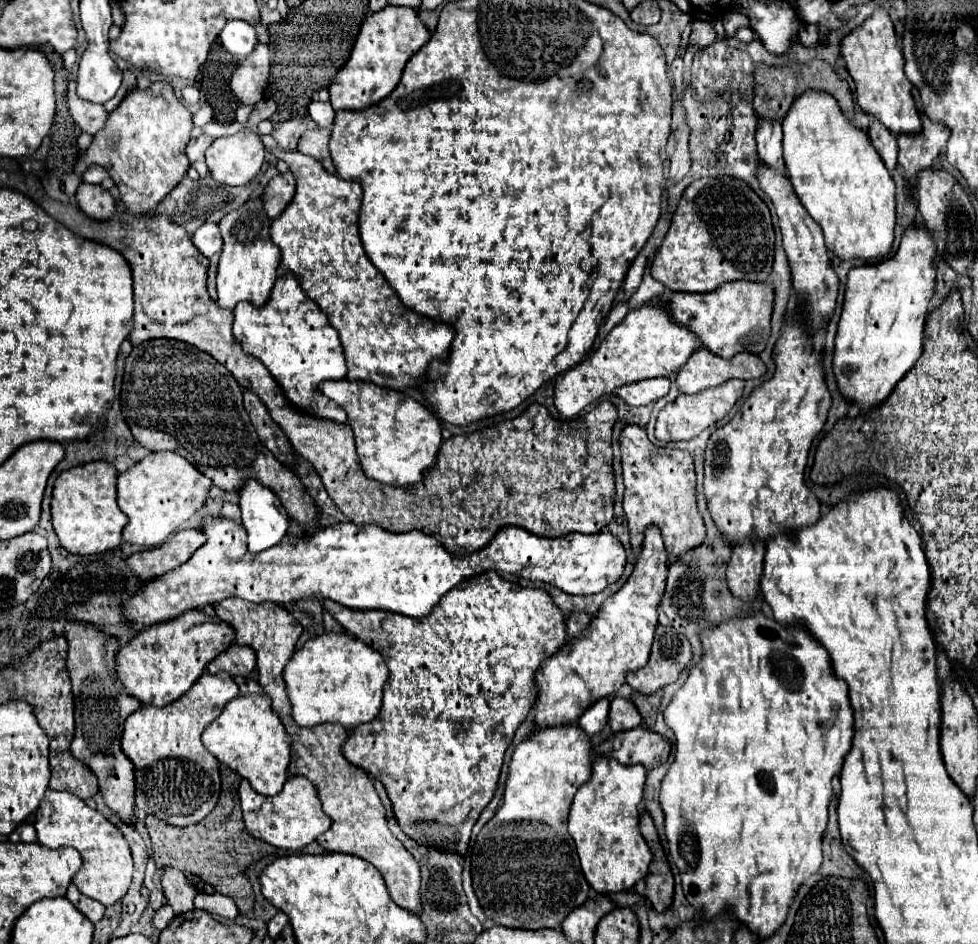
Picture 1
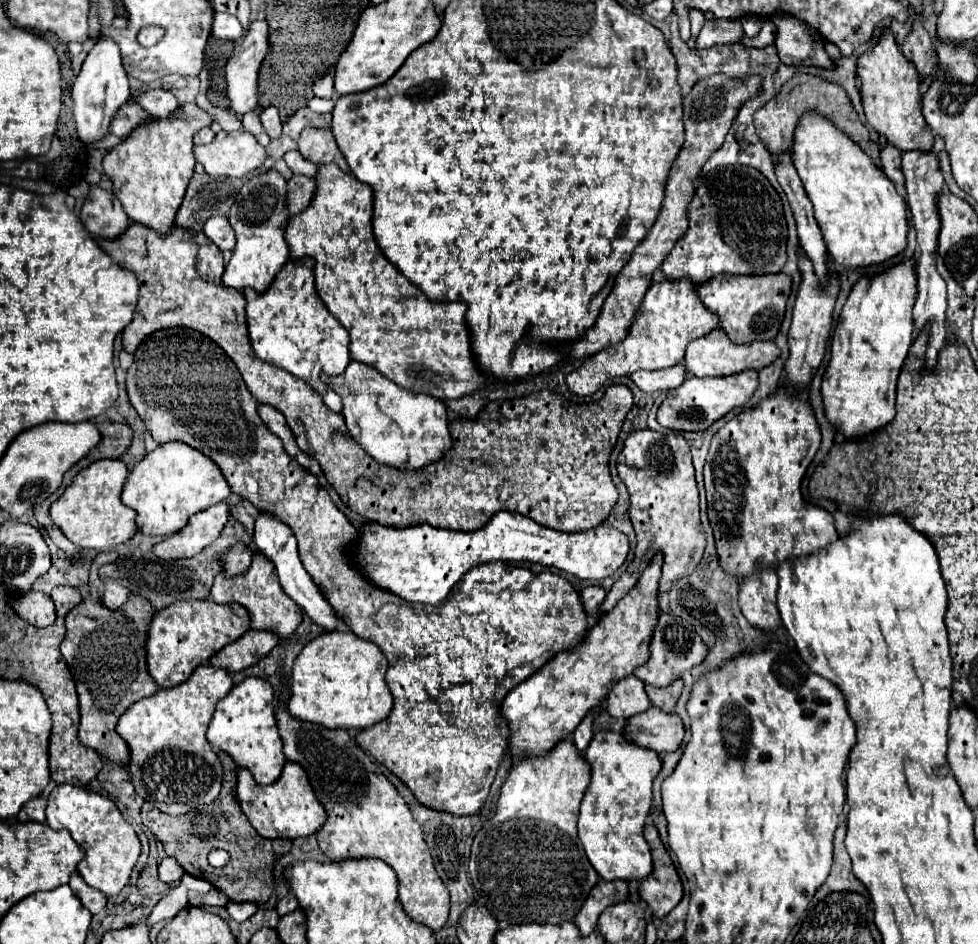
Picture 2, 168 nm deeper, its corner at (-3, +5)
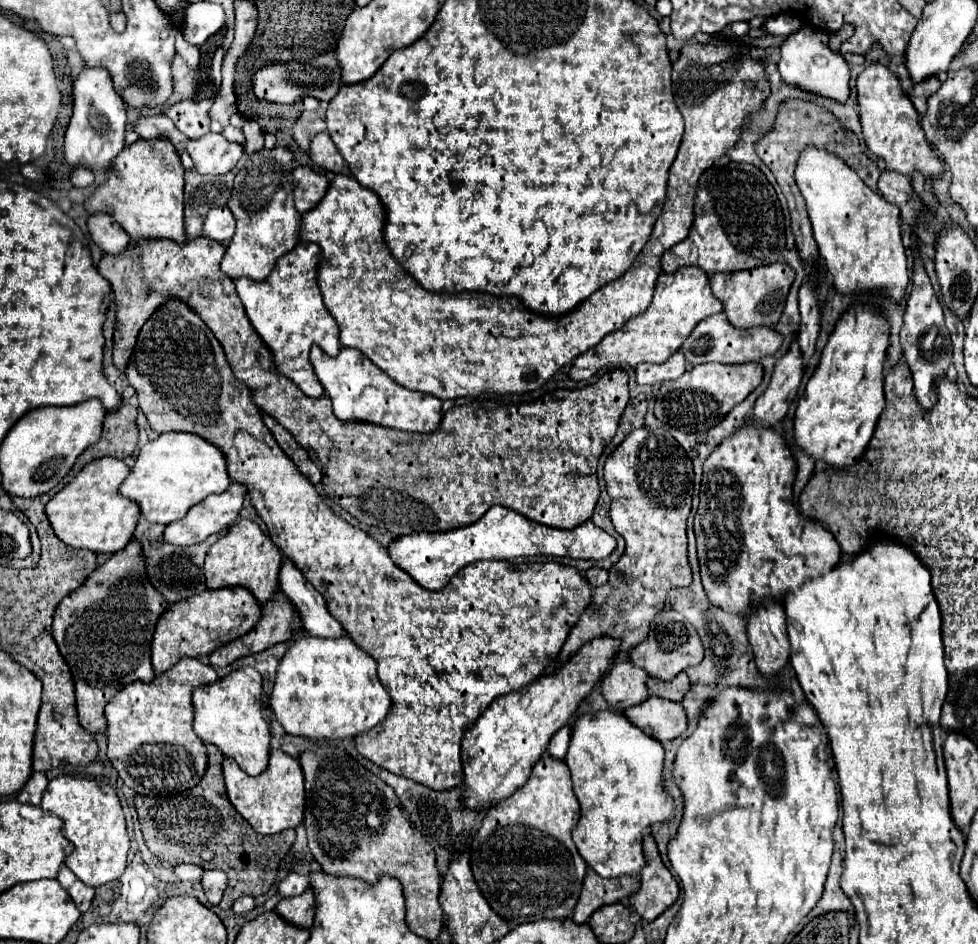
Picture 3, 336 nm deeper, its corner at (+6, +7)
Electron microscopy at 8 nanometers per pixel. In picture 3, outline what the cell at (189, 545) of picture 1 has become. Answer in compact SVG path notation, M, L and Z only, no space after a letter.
M231 482L227 492L205 498L201 504L195 504L183 520L169 524L165 528L163 540L175 546L193 546L211 534L221 532L237 518L245 492L247 490L241 484Z

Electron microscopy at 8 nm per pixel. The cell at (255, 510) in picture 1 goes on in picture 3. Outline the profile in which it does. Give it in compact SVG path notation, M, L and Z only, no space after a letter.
M283 558L281 562L279 588L287 596L287 600L297 608L303 628L311 636L339 638L343 634L341 624L327 610L325 598L319 596L313 584L307 582L303 572L289 558Z

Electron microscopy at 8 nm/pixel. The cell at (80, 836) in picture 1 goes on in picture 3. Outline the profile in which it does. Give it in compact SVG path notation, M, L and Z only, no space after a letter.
M55 776L43 794L41 808L63 820L63 836L75 844L75 850L67 856L65 864L83 884L97 888L121 878L127 864L129 834L125 830L125 816L119 798L109 784L99 784L85 778Z

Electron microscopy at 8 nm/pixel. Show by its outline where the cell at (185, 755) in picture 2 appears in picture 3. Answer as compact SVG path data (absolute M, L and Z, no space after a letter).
M183 658L169 672L157 676L151 684L131 682L127 688L123 688L119 694L111 698L111 702L105 708L107 742L109 742L107 756L113 768L123 778L123 782L129 788L133 788L137 794L163 796L171 792L183 792L195 788L203 780L203 774L207 772L207 752L205 752L205 744L195 736L191 728L195 714L191 696L195 688L211 684L215 680L217 680L217 672L209 664L205 664L199 658Z

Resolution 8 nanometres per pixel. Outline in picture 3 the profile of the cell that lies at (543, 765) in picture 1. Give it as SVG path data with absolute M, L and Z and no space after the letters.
M545 754L533 766L531 778L525 782L525 786L505 800L491 804L491 808L485 812L479 830L471 840L471 872L491 910L507 920L509 928L545 918L571 918L587 872L587 864L571 840L571 828L577 824L577 820L579 802L571 788L569 768L563 760L549 754Z

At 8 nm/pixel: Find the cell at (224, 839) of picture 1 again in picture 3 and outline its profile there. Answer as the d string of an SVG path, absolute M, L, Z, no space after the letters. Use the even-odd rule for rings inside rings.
M207 744L209 754L209 768L199 786L187 790L185 794L165 794L165 796L135 796L135 808L139 814L141 830L147 848L159 858L169 862L171 866L177 864L199 864L205 870L217 868L227 872L229 884L223 894L223 900L219 904L221 910L231 910L231 904L241 896L261 896L265 894L277 874L277 866L281 858L289 852L289 848L295 842L295 830L285 830L281 834L273 836L261 836L257 834L231 806L221 764L225 756L211 744ZM209 848L215 852L215 858L211 862L203 862L199 854Z

